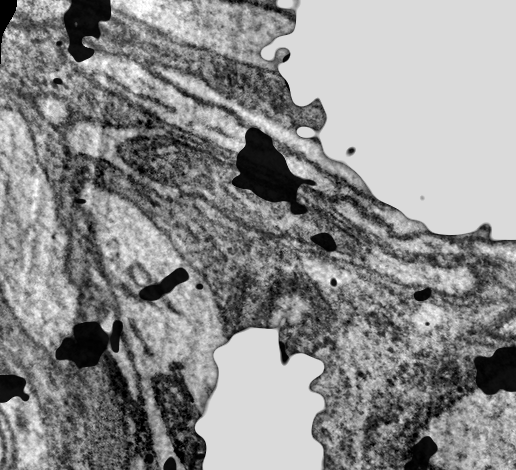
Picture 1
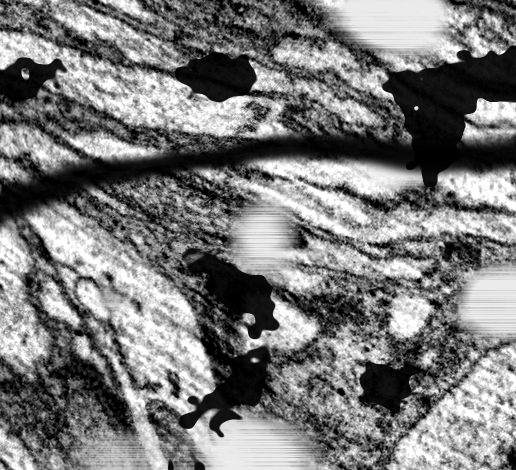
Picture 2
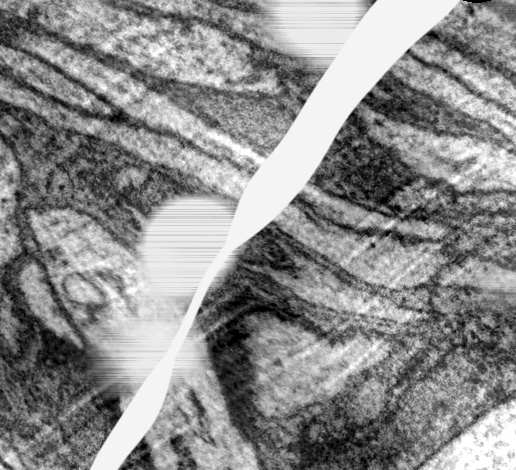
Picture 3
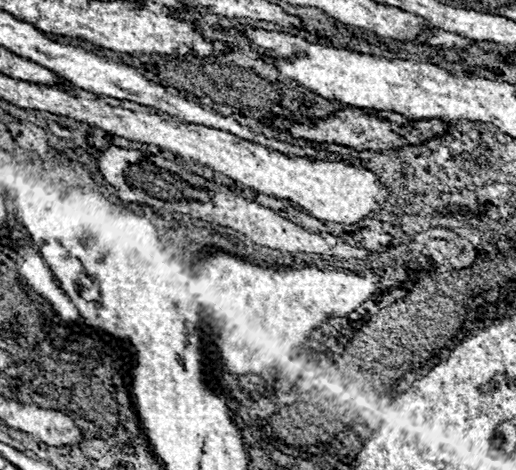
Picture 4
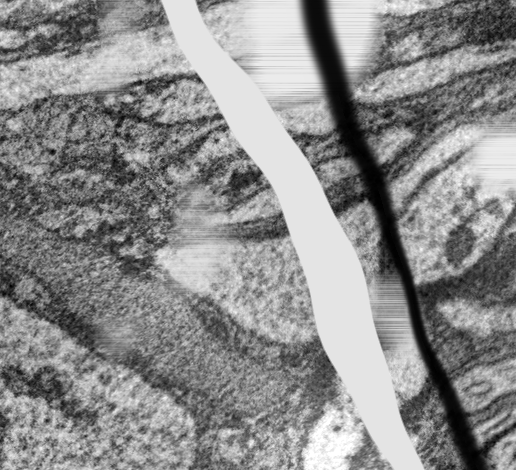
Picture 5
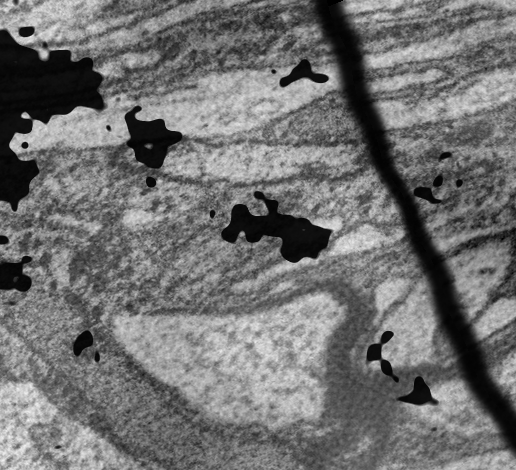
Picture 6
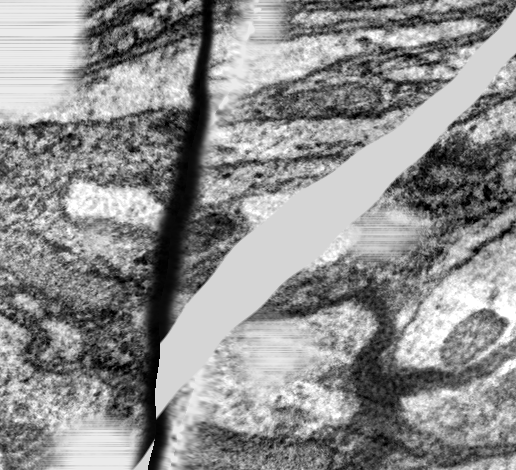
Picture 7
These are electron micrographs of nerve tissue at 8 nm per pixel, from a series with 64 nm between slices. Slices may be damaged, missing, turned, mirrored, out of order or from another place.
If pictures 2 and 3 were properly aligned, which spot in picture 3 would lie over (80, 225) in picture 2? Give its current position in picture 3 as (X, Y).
(91, 236)

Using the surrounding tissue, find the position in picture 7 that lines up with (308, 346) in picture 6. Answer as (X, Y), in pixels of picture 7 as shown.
(329, 355)

